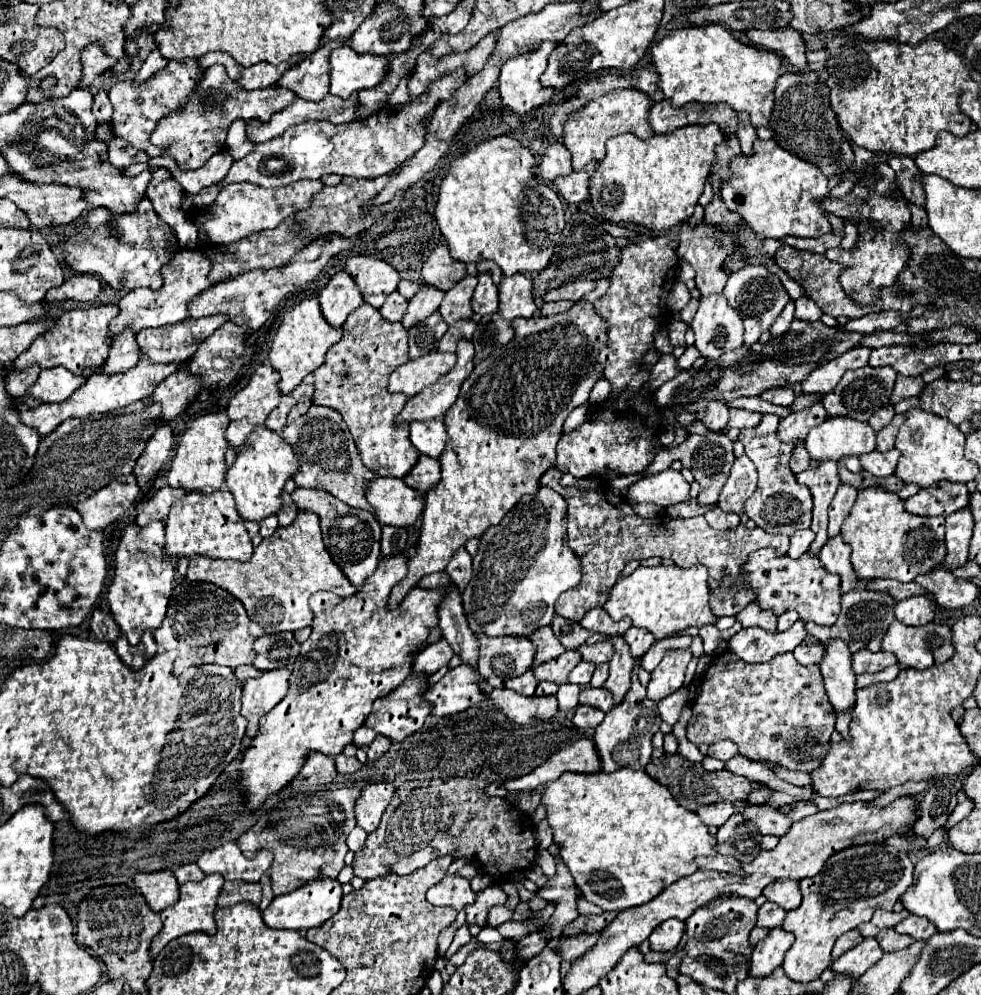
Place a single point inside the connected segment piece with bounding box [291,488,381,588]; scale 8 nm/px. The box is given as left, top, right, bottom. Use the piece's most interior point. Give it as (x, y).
(353, 541)

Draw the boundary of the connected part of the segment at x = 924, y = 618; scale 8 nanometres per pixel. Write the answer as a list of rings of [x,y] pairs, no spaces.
[[[911,596],[895,606],[895,618],[907,626],[923,626],[929,624],[935,616],[935,610],[927,596]]]

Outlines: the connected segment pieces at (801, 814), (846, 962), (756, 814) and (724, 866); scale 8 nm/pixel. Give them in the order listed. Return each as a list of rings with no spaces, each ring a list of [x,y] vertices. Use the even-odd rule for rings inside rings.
[[[795,802],[795,804],[789,804],[789,806],[781,806],[781,808],[793,808],[791,812],[789,812],[789,816],[793,818],[793,820],[799,820],[799,818],[805,818],[807,814],[815,814],[819,808],[815,806],[815,804],[811,804],[811,802]]]
[[[865,938],[859,946],[839,956],[831,964],[831,970],[849,978],[859,978],[867,968],[877,964],[881,956],[883,956],[883,950],[879,950],[879,944],[875,942],[875,938]]]
[[[749,806],[749,808],[743,808],[741,814],[747,816],[747,820],[755,822],[761,834],[773,834],[777,838],[785,836],[793,824],[789,816],[781,814],[771,806]]]
[[[721,854],[699,858],[699,868],[701,870],[719,870],[719,872],[729,872],[729,874],[739,874],[739,876],[745,874],[739,860],[735,860],[733,856],[721,856]]]

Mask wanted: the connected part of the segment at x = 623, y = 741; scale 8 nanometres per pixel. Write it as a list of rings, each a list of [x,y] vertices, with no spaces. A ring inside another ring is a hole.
[[[635,660],[635,672],[633,672],[633,684],[631,690],[627,692],[625,700],[611,710],[611,714],[605,714],[605,720],[595,728],[593,744],[601,760],[601,770],[603,772],[615,772],[619,768],[631,768],[631,770],[645,770],[645,766],[651,762],[651,752],[653,744],[651,738],[655,732],[659,732],[661,726],[661,716],[657,710],[657,704],[651,702],[645,696],[645,688],[637,680],[637,668],[641,660]],[[613,750],[615,750],[615,760],[613,760]]]

